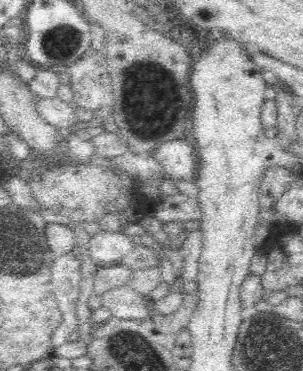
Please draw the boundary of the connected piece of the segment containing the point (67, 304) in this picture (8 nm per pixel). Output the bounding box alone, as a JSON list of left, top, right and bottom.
[52,256,81,348]

